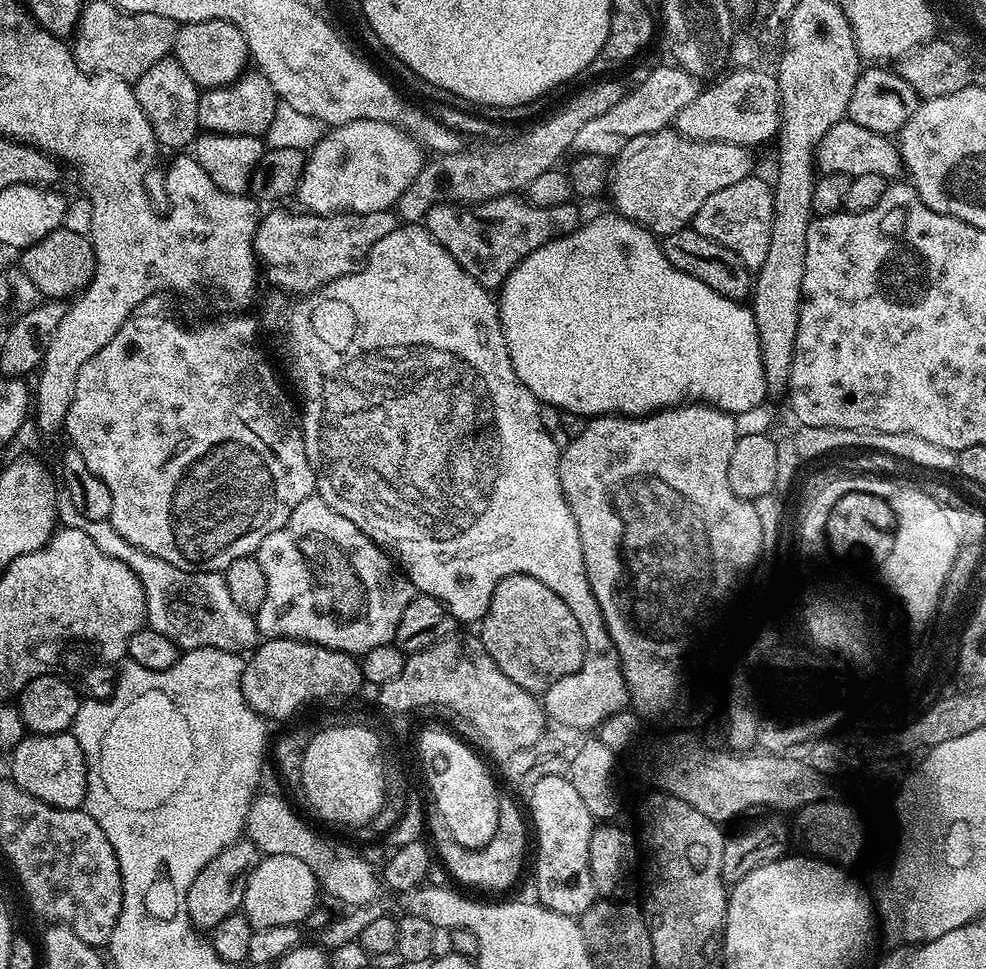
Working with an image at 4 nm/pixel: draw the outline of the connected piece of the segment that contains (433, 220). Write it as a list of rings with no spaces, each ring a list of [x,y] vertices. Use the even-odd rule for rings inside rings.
[[[516,194],[497,196],[494,200],[485,200],[463,210],[447,204],[435,204],[426,217],[428,233],[460,263],[467,276],[489,290],[499,290],[504,285],[504,279],[531,252],[546,242],[570,234],[582,223],[582,215],[575,208],[575,203],[533,208],[527,199],[520,197],[519,200],[518,197]]]

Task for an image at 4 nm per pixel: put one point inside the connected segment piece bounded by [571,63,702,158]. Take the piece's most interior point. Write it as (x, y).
(651, 107)

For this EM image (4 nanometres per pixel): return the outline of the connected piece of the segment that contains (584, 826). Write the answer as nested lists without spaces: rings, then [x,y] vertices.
[[[567,775],[538,778],[527,792],[526,812],[534,833],[534,852],[536,848],[536,869],[532,872],[535,899],[544,908],[579,918],[594,903],[592,875],[588,873],[588,842],[592,837],[594,818],[586,810],[582,798],[578,798]]]

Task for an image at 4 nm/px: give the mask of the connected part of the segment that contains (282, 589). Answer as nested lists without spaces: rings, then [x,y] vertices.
[[[319,495],[298,502],[287,522],[259,541],[254,555],[266,573],[266,602],[254,614],[261,637],[303,640],[349,654],[363,654],[374,650],[374,646],[395,641],[398,618],[402,618],[402,610],[410,606],[414,595],[411,582],[379,544],[354,526],[350,518],[335,512]]]

